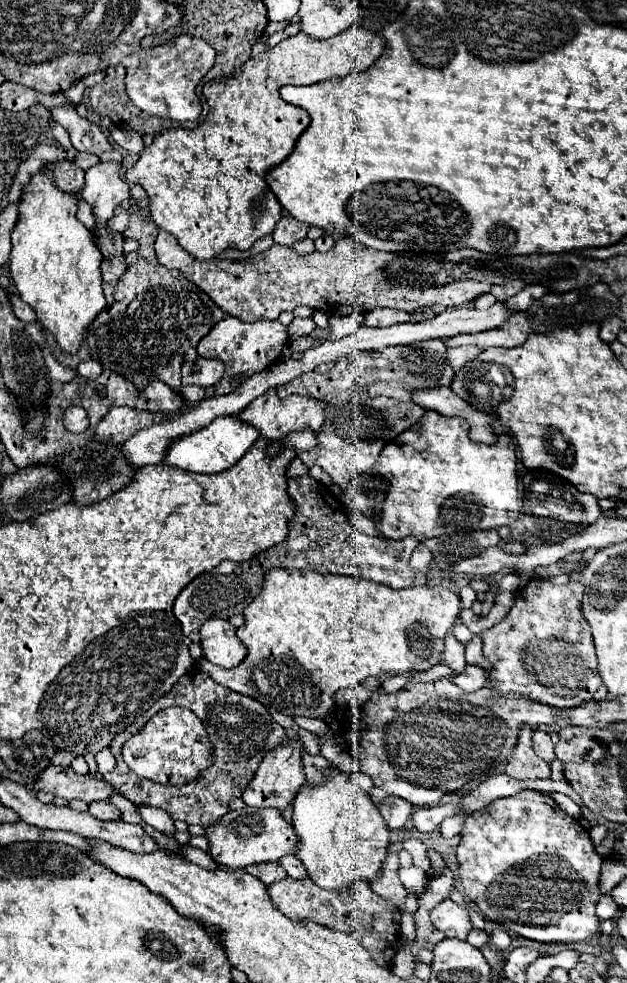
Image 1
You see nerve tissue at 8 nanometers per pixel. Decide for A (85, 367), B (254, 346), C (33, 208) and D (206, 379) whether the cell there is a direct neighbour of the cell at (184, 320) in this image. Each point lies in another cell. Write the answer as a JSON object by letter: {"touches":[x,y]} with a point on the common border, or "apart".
{"A":{"touches":[98,362]},"B":{"touches":[209,330]},"C":{"touches":[93,320]},"D":{"touches":[181,374]}}

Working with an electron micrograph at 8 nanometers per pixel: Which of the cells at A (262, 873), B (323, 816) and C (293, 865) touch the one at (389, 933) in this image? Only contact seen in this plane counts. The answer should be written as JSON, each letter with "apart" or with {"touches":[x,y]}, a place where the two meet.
{"A":{"touches":[276,881]},"B":{"touches":[339,888]},"C":{"touches":[297,878]}}

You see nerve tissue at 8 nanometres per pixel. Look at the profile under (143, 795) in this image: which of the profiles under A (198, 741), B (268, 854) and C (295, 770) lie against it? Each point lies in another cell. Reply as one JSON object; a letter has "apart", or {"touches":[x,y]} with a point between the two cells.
{"A":{"touches":[142,729]},"B":{"touches":[218,819]},"C":{"touches":[262,759]}}

